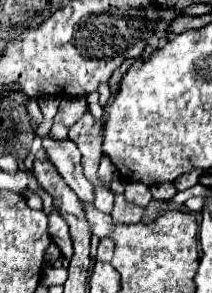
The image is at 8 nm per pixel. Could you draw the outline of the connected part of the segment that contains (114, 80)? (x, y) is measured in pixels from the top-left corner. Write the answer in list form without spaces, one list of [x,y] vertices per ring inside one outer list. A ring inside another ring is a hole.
[[[125,61],[115,73],[113,73],[113,77],[111,77],[111,81],[109,81],[109,89],[111,89],[111,95],[117,95],[119,93],[119,83],[121,83],[121,79],[123,79],[123,75],[127,73],[127,69],[129,69],[129,65],[131,65],[133,61]]]

